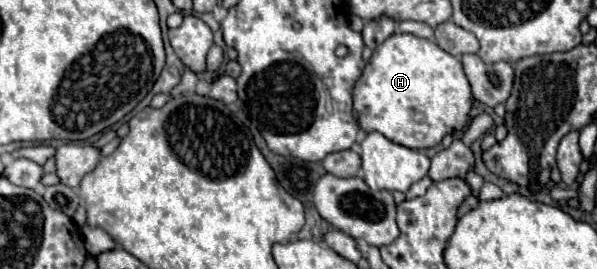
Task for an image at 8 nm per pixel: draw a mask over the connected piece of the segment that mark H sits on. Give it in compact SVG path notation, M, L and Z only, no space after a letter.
M390 35L380 47L372 51L370 61L362 69L360 79L352 87L354 117L364 133L378 131L392 143L404 145L408 149L428 149L442 141L444 135L464 129L470 119L472 91L470 83L462 71L460 59L440 49L434 41L420 39L416 35Z

